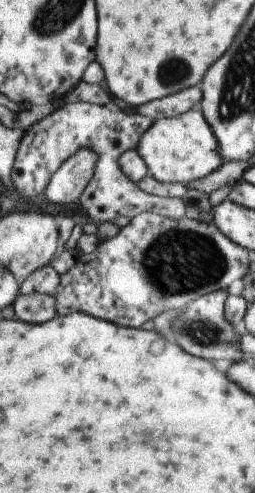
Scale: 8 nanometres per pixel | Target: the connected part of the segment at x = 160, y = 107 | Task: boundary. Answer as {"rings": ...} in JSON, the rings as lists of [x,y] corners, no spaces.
{"rings":[[[196,85],[139,106],[124,105],[122,101],[118,101],[112,96],[111,101],[121,108],[125,108],[129,113],[133,112],[153,121],[157,117],[173,118],[188,111],[191,107],[197,108],[201,95],[202,90]]]}

